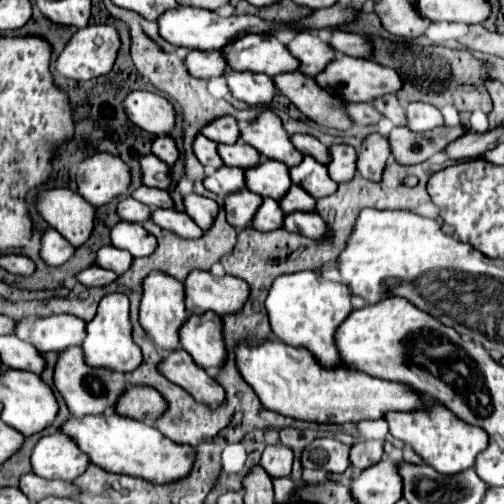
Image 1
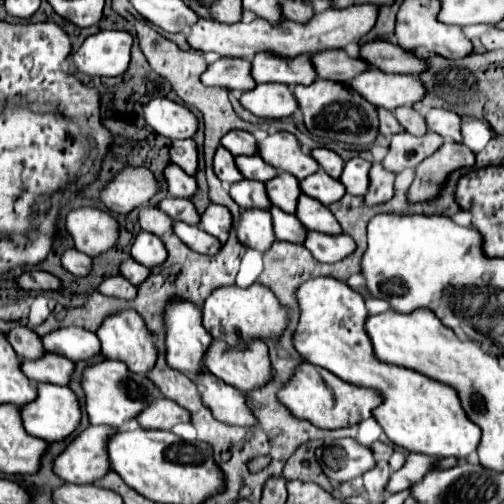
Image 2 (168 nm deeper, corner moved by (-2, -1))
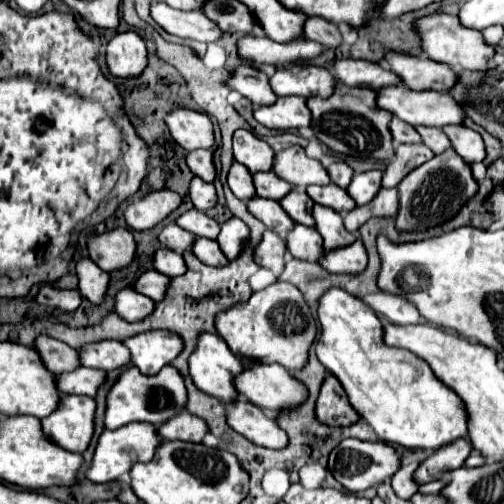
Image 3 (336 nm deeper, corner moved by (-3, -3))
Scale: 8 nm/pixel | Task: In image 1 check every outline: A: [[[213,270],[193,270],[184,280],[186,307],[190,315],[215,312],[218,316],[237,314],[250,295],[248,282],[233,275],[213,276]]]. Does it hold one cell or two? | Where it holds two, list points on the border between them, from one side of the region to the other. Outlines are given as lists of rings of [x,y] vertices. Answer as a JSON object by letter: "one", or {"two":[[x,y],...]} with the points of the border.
{"A":"one"}

